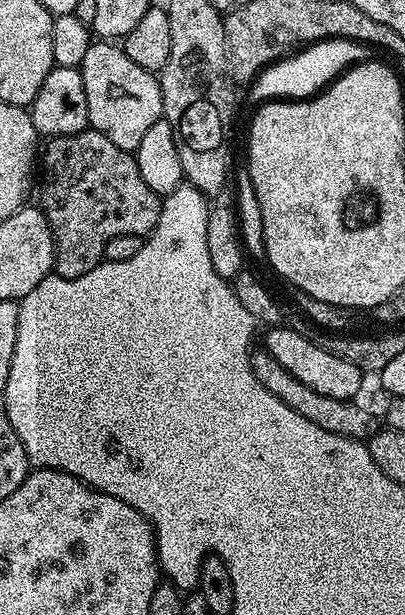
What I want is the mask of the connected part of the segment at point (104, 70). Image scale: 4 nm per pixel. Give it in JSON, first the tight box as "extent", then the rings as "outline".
{"extent":[80,42,163,153],"outline":[[[91,42],[80,69],[84,94],[88,94],[90,128],[104,134],[120,150],[134,153],[152,122],[163,119],[162,86],[153,72],[136,66],[128,54],[114,42]]]}

